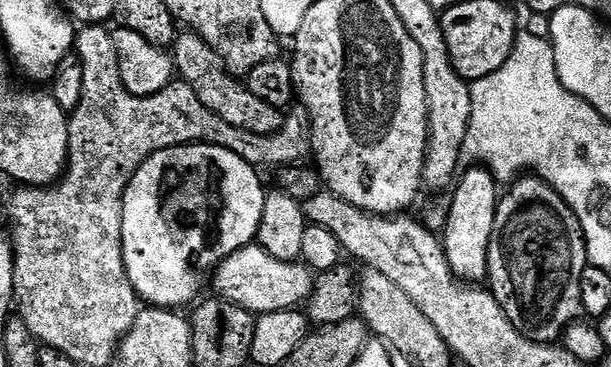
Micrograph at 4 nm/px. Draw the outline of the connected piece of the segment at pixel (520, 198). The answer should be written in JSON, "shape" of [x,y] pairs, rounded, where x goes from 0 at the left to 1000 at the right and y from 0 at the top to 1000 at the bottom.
{"shape":[[[872,471],[840,490],[815,545],[795,736],[799,790],[831,875],[861,924],[912,937],[928,891],[954,866],[949,744],[961,722],[953,616],[923,537]]]}

